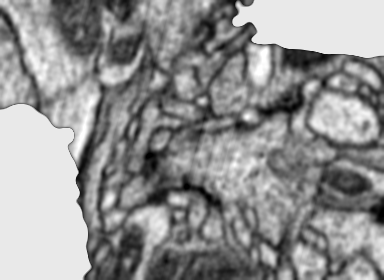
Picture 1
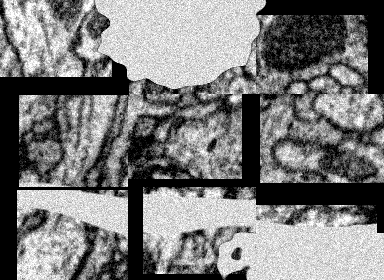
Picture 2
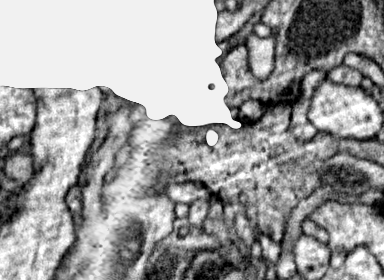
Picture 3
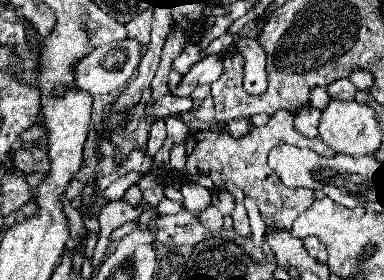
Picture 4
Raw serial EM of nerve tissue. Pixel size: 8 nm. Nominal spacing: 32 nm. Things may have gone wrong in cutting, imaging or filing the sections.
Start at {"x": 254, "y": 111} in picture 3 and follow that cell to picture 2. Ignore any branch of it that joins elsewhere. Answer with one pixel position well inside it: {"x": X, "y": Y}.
{"x": 235, "y": 98}

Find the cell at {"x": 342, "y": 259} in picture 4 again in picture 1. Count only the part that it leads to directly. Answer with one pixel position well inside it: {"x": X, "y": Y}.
{"x": 382, "y": 236}

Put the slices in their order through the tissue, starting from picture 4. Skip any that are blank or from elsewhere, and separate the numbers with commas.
4, 2, 1, 3

